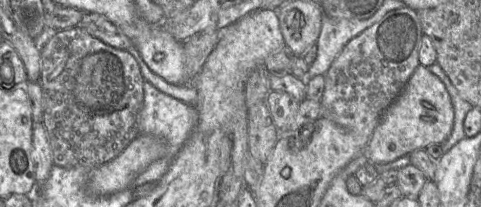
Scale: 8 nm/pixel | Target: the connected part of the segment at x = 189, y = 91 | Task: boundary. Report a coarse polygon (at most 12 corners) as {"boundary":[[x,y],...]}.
{"boundary":[[135,46],[127,51],[142,76],[161,92],[196,106],[195,81],[168,83],[149,69]]}

